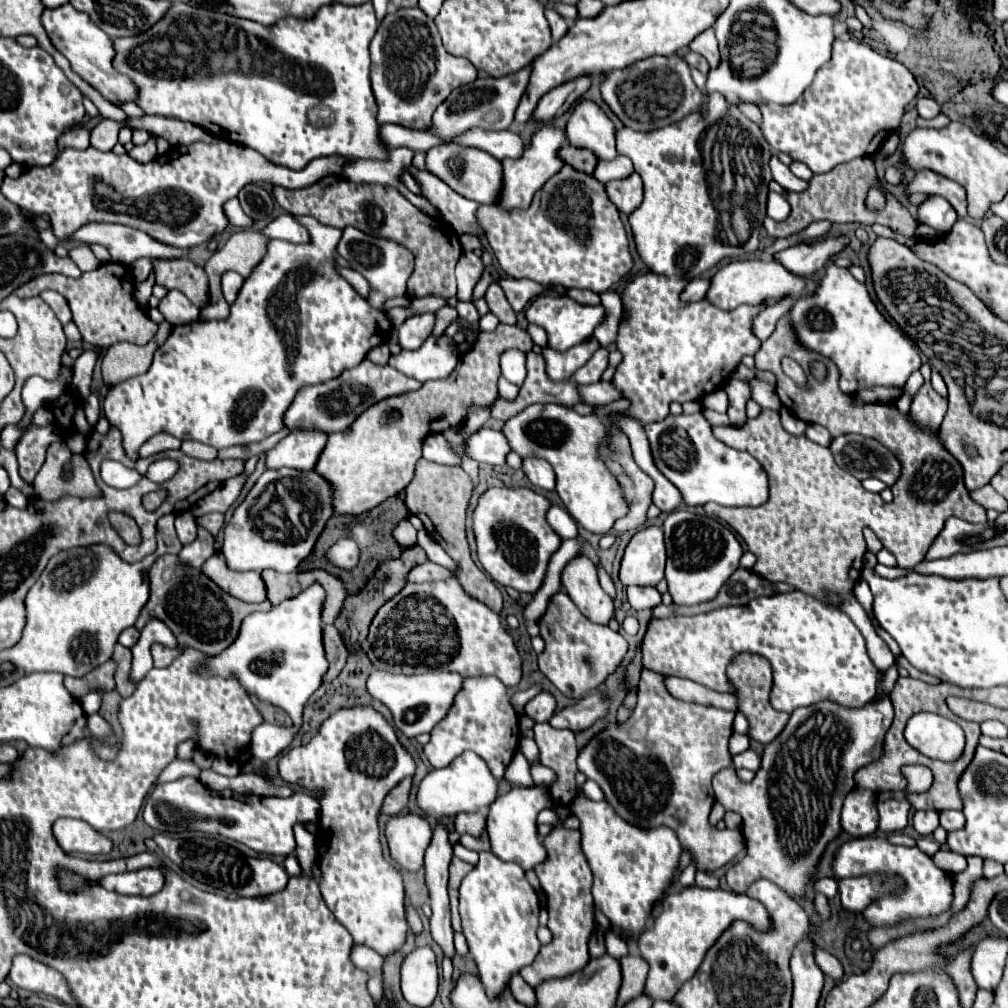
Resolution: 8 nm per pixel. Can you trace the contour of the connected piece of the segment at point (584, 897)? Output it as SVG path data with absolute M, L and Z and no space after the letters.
M564 826L554 828L546 838L544 838L544 846L548 850L548 860L538 864L534 868L546 896L548 896L548 928L552 930L552 942L542 946L534 964L522 968L520 976L532 986L540 986L544 980L552 980L552 978L566 978L570 976L570 972L578 972L586 966L586 962L590 960L588 956L588 938L594 930L594 918L592 918L592 872L588 866L588 860L582 852L580 846L580 830L570 830Z

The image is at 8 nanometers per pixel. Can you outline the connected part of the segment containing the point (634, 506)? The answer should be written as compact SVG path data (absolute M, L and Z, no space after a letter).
M610 424L610 428L612 428L610 446L614 448L614 452L604 450L602 456L604 456L606 466L612 470L612 474L622 484L624 496L626 496L626 500L630 504L628 516L616 520L616 524L614 524L614 532L622 534L622 532L636 530L636 528L646 524L646 512L648 512L648 508L652 504L654 482L634 462L628 438L616 426Z

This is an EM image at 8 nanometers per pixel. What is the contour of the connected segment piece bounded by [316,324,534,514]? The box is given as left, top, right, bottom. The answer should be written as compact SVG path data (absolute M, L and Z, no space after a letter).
M498 324L498 328L494 332L478 334L478 340L472 346L472 350L468 354L460 356L458 366L446 380L436 380L436 382L430 380L418 392L408 392L406 396L386 398L386 400L370 406L366 412L362 412L362 416L358 416L358 420L354 420L354 424L348 430L332 432L324 452L316 464L316 470L322 472L322 476L326 476L326 480L330 480L330 484L336 492L334 512L336 514L362 514L362 512L376 508L386 498L402 492L414 478L414 466L416 466L418 458L422 456L422 444L424 444L426 436L434 434L434 432L444 432L452 426L458 428L460 424L464 424L468 418L470 406L488 408L498 396L496 382L500 378L500 354L506 348L518 348L522 352L530 352L532 346L534 346L534 342L532 342L530 334L526 330L522 330L520 326Z

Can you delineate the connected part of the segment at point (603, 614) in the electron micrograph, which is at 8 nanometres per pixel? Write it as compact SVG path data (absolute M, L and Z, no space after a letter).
M584 556L584 560L574 560L570 568L566 568L566 592L578 610L592 622L608 626L614 616L614 602L598 584L596 566Z

